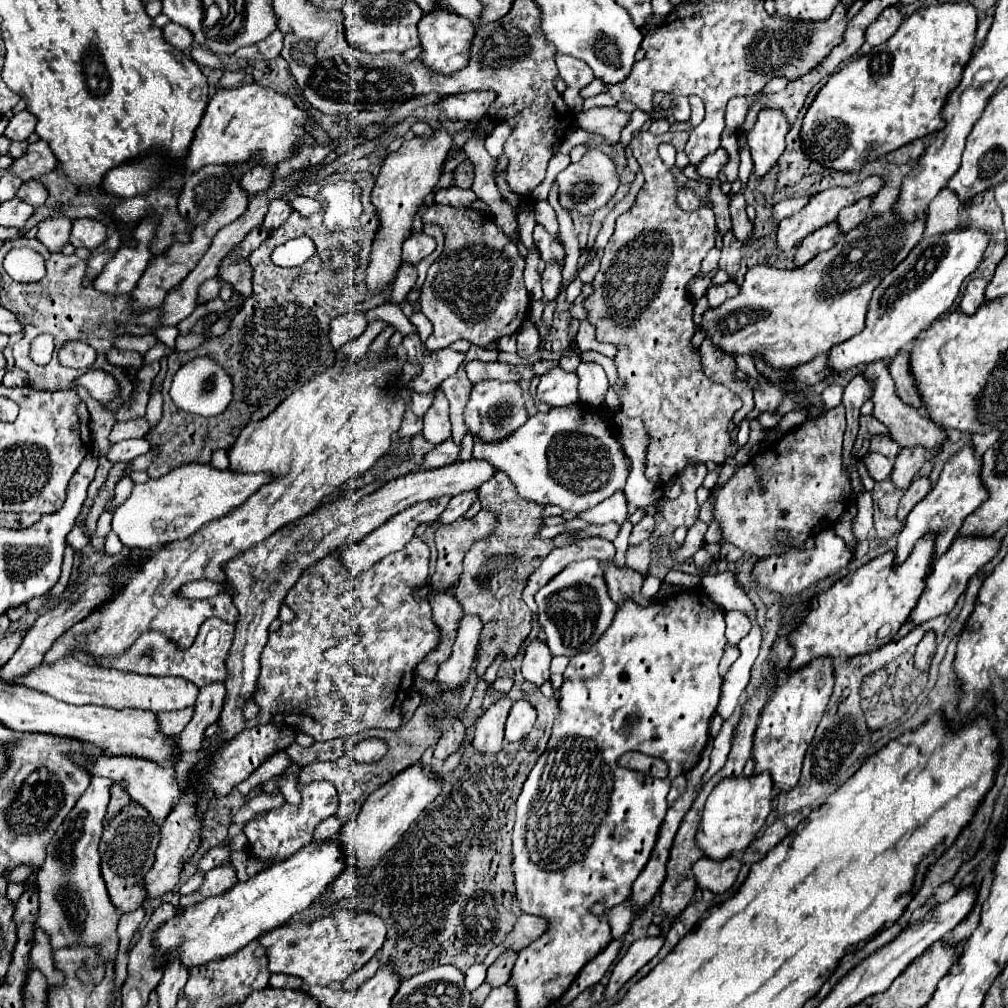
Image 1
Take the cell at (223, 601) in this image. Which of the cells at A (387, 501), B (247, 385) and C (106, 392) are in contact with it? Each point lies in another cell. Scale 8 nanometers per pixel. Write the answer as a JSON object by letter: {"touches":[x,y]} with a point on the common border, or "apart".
{"A":{"touches":[263,540]},"B":{"touches":[281,402]},"C":"apart"}

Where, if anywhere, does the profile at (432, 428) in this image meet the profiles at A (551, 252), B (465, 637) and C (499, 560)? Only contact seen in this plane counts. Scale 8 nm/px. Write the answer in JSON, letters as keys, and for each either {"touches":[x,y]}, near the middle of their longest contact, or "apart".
{"A":"apart","B":"apart","C":"apart"}

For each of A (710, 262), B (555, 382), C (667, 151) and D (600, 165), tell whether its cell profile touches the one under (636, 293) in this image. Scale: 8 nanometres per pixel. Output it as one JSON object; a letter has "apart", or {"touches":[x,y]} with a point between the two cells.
{"A":{"touches":[703,259]},"B":"apart","C":{"touches":[659,155]},"D":"apart"}

